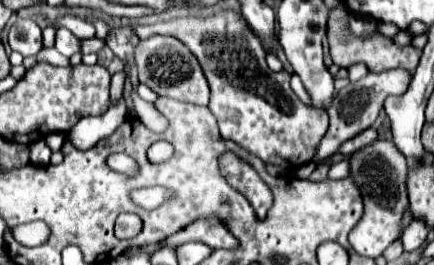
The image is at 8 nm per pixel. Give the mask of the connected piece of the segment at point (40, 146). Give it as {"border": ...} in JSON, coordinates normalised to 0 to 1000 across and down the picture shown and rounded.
{"border":[[[104,528],[71,536],[71,543],[67,543],[67,566],[71,566],[67,596],[71,596],[71,611],[76,611],[81,626],[104,626],[104,619],[113,619],[118,566],[113,566],[113,551],[104,543]]]}

